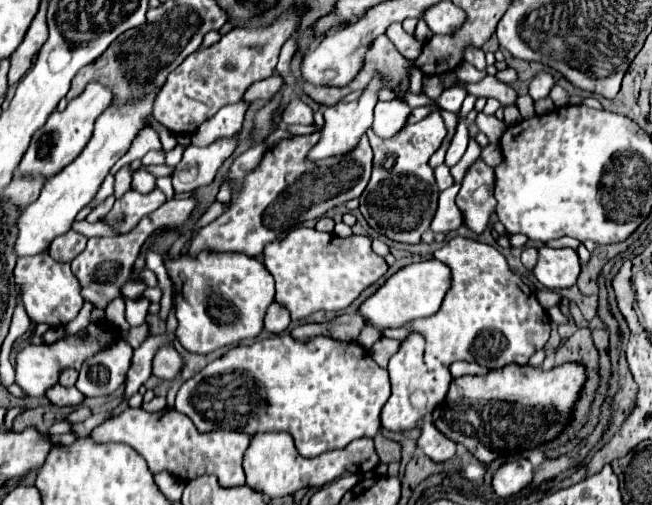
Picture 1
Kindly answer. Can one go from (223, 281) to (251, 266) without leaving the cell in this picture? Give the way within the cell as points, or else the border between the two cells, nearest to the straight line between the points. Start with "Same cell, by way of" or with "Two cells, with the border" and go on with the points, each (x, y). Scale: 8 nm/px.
Same cell, by way of (234, 267)

